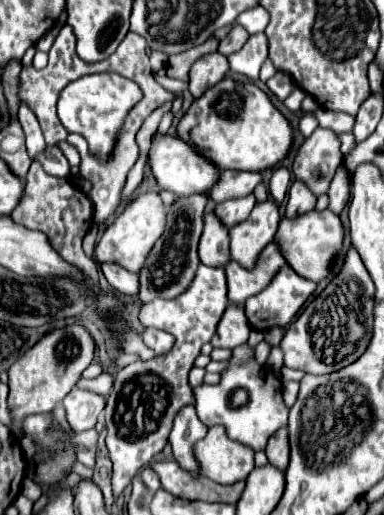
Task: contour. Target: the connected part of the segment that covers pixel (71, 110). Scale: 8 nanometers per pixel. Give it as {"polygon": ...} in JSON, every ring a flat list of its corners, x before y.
{"polygon":[[114,72,90,74,90,76,78,78,76,82,68,84,60,92,58,118,68,132,78,132,88,140,88,146,94,158,108,162,116,148,118,132,122,130,126,116,130,114,132,106,136,106,140,100,142,100,142,90,136,82]]}

